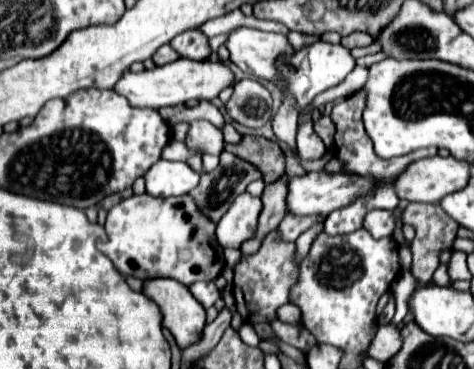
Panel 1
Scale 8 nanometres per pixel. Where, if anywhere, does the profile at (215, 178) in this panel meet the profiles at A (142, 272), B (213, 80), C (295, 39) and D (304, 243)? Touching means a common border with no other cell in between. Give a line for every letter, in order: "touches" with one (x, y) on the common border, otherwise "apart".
A: touches (199, 210)
B: apart
C: apart
D: apart

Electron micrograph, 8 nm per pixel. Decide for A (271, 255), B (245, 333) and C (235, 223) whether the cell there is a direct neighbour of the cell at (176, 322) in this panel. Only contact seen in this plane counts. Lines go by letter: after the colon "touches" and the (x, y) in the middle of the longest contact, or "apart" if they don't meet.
A: apart
B: apart
C: apart

